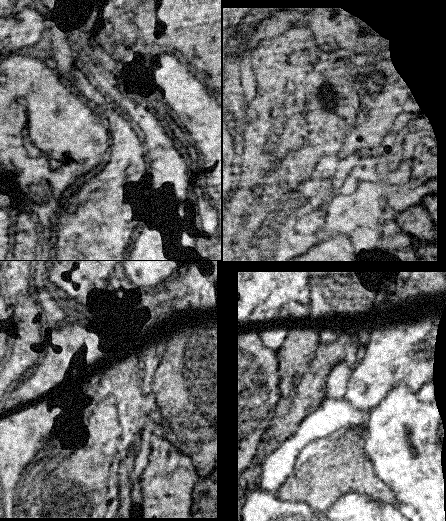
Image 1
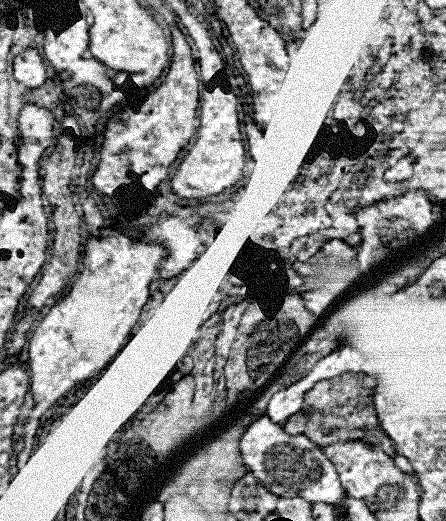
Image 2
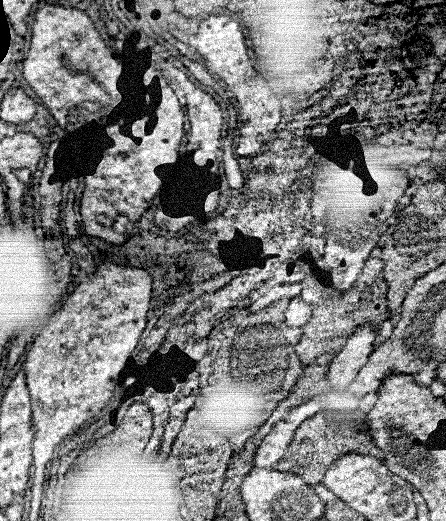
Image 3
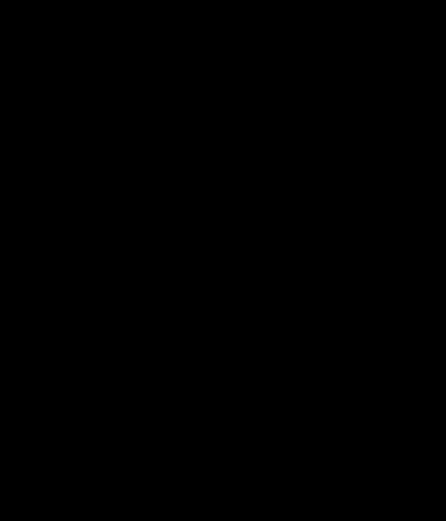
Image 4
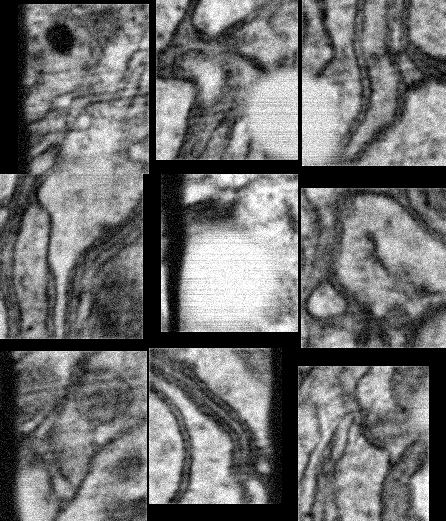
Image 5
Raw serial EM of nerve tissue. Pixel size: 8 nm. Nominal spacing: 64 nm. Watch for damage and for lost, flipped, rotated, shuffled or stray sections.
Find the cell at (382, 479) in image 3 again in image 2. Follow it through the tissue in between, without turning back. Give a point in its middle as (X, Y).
(368, 474)

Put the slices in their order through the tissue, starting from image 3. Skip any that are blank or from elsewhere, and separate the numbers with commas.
3, 5, 1, 2

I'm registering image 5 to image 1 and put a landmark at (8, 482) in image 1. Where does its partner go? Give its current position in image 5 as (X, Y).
(61, 269)

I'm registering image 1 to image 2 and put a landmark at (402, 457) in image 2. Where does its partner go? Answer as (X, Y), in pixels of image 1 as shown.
(409, 505)

